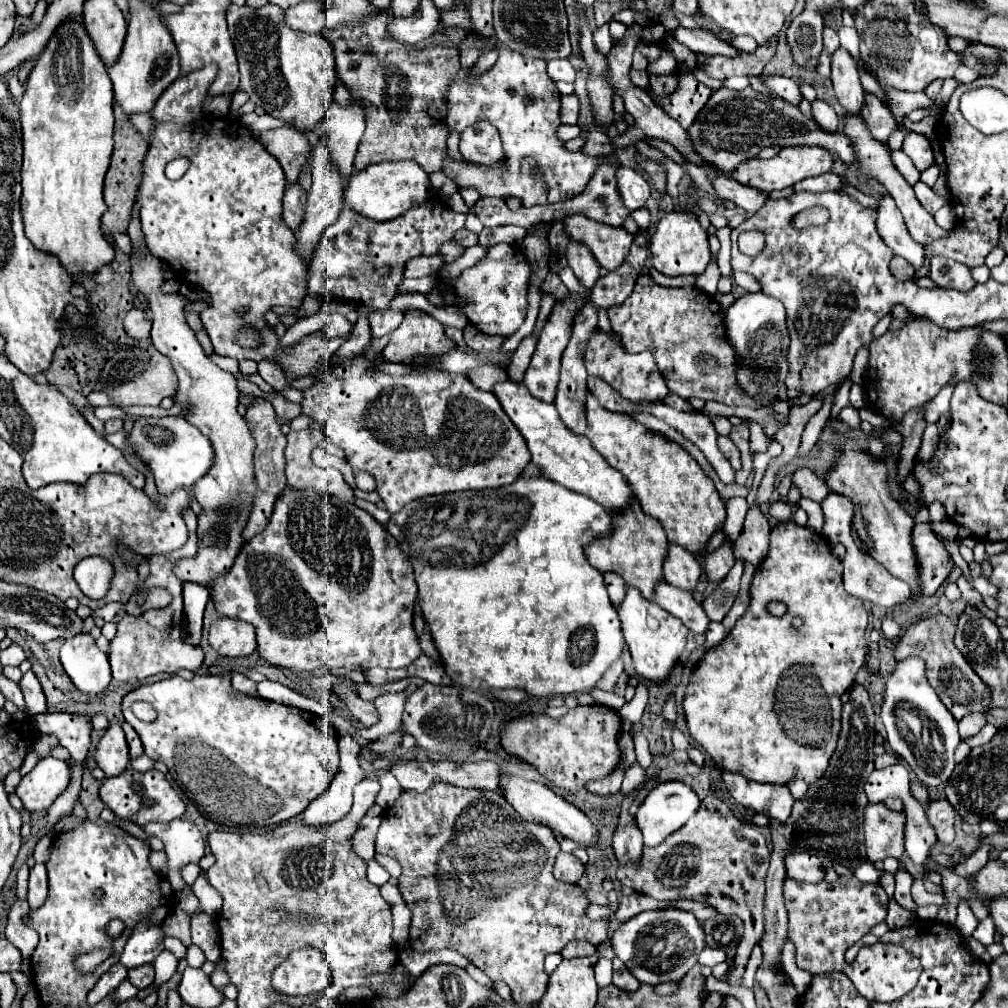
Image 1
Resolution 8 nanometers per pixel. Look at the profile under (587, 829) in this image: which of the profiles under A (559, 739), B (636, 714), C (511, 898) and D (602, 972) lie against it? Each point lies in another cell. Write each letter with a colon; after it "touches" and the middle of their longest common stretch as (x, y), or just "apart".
A: touches (548, 784)
B: apart
C: touches (523, 818)
D: apart

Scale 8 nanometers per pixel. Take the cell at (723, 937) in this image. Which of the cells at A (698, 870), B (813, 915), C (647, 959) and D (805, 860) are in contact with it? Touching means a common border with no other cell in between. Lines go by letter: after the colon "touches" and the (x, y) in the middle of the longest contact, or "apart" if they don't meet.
A: touches (743, 926)
B: apart
C: touches (703, 933)
D: apart

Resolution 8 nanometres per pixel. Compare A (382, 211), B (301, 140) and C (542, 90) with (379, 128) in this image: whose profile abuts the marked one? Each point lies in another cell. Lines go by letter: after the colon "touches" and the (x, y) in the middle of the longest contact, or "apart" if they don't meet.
A: touches (393, 161)
B: apart
C: touches (446, 105)

